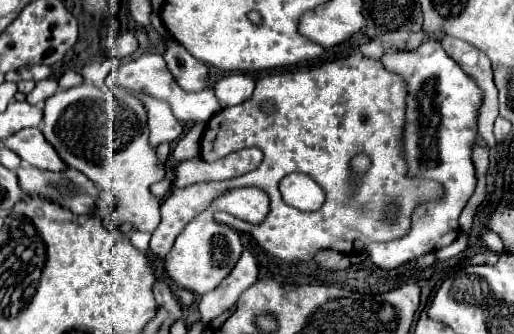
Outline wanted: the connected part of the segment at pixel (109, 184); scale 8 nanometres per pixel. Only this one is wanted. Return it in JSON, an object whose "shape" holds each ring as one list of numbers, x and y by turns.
{"shape":[[82,83,78,87,60,91,60,93,52,95,50,99,46,99,44,119,42,119,40,129,42,129,42,135,48,139,48,143,52,143,52,147,56,149,60,159,68,167,84,173,100,189,102,195,98,195,96,209,90,211,90,215,98,217,104,223,104,227,118,229,122,223,130,223,138,231,146,231,146,233,152,233,158,227,160,201,150,193,150,185,164,177,164,169,158,167,156,151,148,145,146,111,144,111,140,99,136,99,134,95,130,95,122,89,106,91,106,89,94,87,90,83]]}

